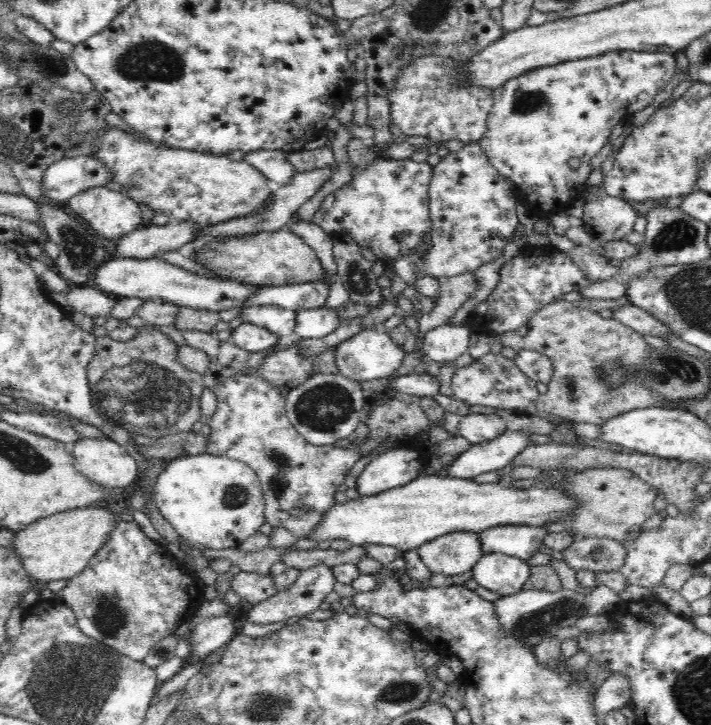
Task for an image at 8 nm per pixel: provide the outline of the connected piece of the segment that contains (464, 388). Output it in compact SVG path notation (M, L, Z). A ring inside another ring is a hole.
M488 352L482 358L476 358L465 367L455 370L451 378L451 388L454 397L470 405L492 406L496 409L511 411L534 410L540 394L536 389L536 382L528 378L512 359L504 357L501 353Z

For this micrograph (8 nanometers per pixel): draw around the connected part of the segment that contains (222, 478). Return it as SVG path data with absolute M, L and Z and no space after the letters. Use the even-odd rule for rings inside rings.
M207 452L167 460L152 500L180 536L202 548L239 547L266 521L265 498L254 470L245 462Z

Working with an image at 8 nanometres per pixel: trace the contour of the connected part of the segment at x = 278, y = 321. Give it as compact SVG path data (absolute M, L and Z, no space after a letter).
M278 306L244 307L239 315L243 322L265 328L280 338L290 336L296 326L296 311Z

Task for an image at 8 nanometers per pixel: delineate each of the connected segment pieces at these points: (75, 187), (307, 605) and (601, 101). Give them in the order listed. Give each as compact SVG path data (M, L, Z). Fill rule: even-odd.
M93 156L58 160L50 164L42 176L42 193L50 202L65 205L86 190L106 186L112 182L112 176L102 161Z
M317 564L307 569L301 570L296 582L290 588L278 591L272 598L255 604L246 615L246 621L258 624L281 623L288 618L306 617L310 612L318 609L324 598L334 590L336 575L326 564Z
M613 50L610 53L599 54L598 56L581 58L575 61L566 61L559 65L543 66L539 69L528 70L527 73L520 74L519 77L510 78L500 85L498 89L493 90L493 107L490 109L487 118L487 129L483 137L479 140L479 145L487 155L489 162L494 166L498 173L505 179L508 178L516 185L514 195L518 202L521 202L526 209L535 217L548 217L564 212L572 204L579 199L579 197L586 196L588 187L586 180L589 178L593 167L590 165L592 158L606 146L608 136L616 124L623 122L628 123L633 114L638 110L644 110L646 106L652 104L654 96L660 92L666 83L672 78L676 68L675 54L668 54L666 52L638 52L636 50ZM571 158L578 158L581 161L581 166L570 168L568 161Z

